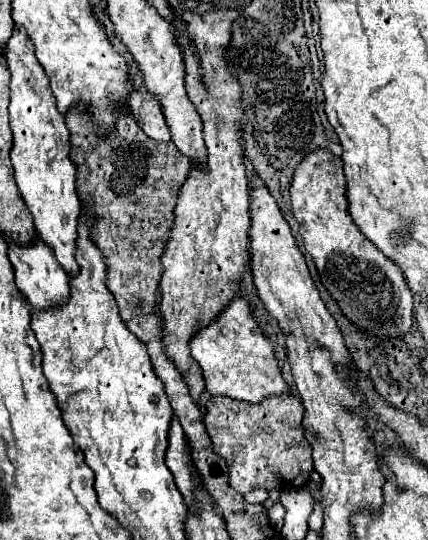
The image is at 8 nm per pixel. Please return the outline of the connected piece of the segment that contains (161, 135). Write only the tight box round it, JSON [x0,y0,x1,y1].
[129,91,171,141]

